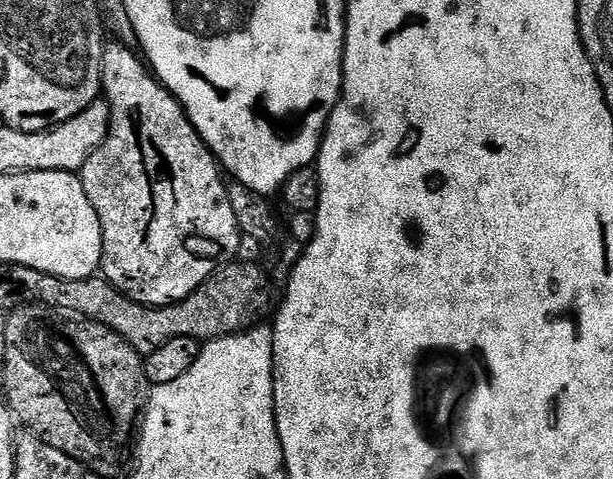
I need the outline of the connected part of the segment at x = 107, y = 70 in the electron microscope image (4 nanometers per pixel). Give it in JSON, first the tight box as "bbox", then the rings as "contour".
{"bbox":[80,42,243,307],"contour":[[[111,42],[102,49],[102,89],[110,107],[110,128],[105,141],[88,157],[80,178],[96,217],[100,217],[100,271],[106,282],[145,307],[167,307],[191,295],[218,268],[231,262],[243,234],[232,211],[227,182],[222,181],[220,164],[198,136],[186,111],[158,82],[133,46]]]}

